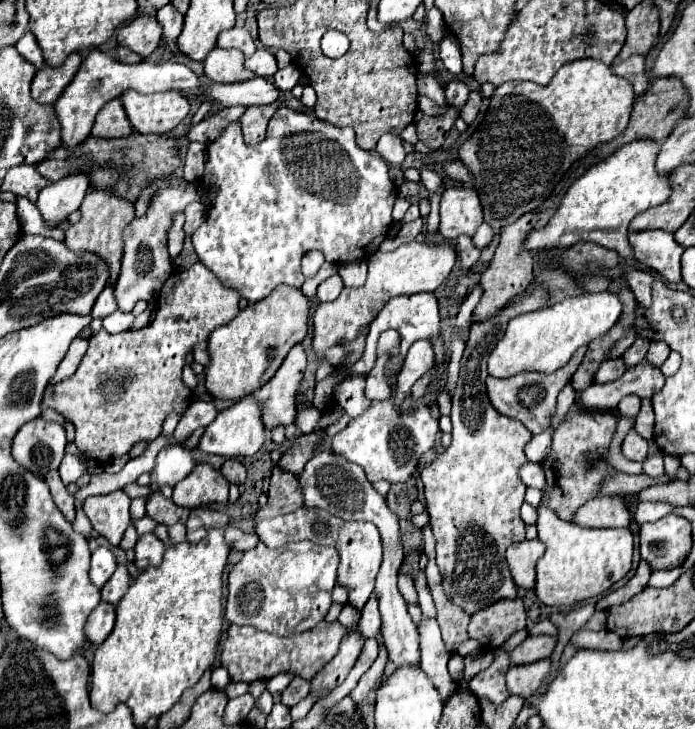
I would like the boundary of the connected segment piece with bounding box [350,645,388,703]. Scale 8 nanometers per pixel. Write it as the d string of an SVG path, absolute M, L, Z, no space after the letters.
M380 645L380 647L378 647L378 657L376 657L376 661L374 661L372 667L360 677L356 689L350 693L350 699L352 699L354 703L362 703L362 701L368 697L368 693L378 687L378 681L380 681L380 675L382 675L382 671L384 671L386 661L388 661L386 645Z

